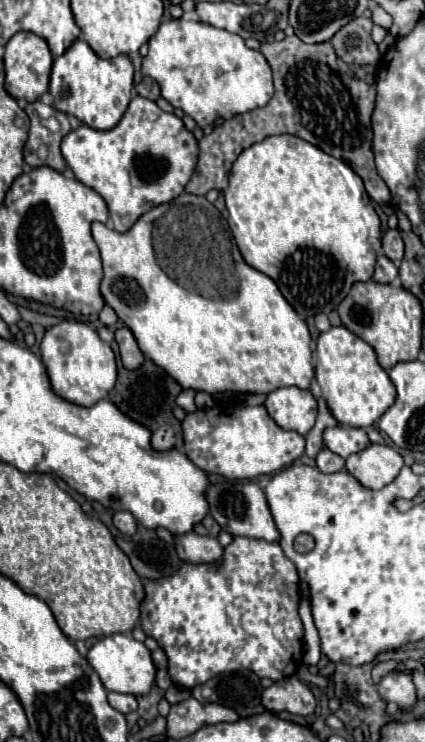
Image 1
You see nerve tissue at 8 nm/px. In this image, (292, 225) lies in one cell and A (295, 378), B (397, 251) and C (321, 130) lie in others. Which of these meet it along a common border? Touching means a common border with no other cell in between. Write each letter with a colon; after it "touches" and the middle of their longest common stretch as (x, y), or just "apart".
A: touches (280, 292)
B: touches (381, 243)
C: touches (313, 145)

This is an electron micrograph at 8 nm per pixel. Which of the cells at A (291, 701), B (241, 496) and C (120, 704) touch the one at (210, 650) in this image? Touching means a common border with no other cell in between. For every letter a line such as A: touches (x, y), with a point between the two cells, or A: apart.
A: touches (284, 677)
B: touches (257, 539)
C: apart

